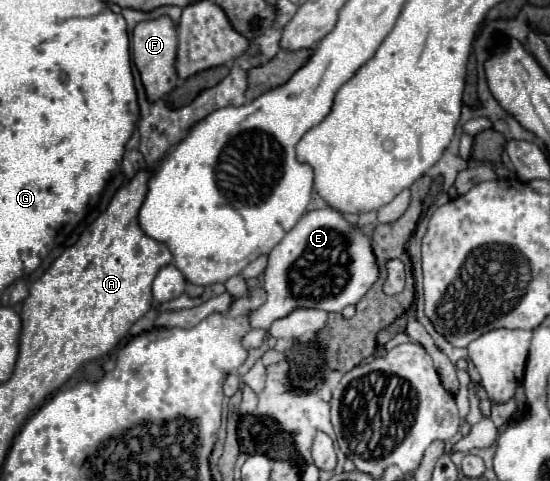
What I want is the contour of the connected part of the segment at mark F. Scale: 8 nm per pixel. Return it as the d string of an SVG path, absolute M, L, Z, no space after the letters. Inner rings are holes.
M160 16L154 20L146 20L140 22L134 28L134 36L132 36L132 50L134 50L134 64L140 72L142 84L146 88L148 100L158 100L162 96L166 96L168 92L172 92L178 84L178 74L176 74L176 48L178 48L178 34L176 34L176 26L170 20L170 16Z

